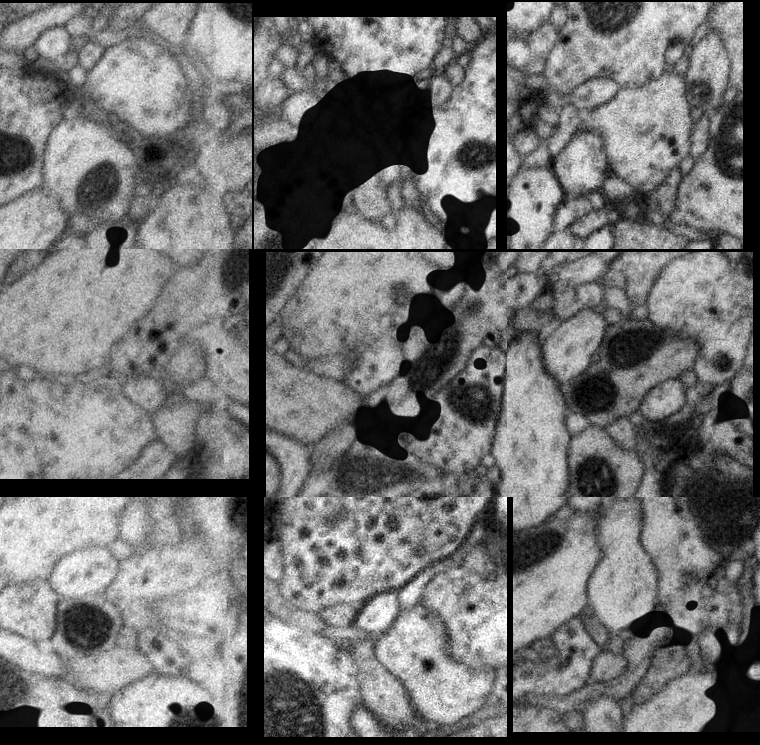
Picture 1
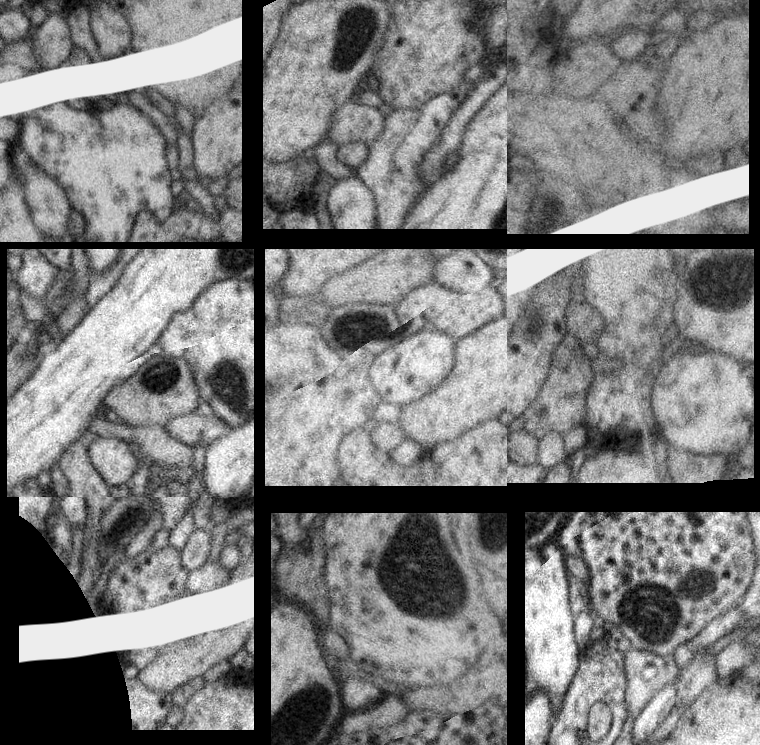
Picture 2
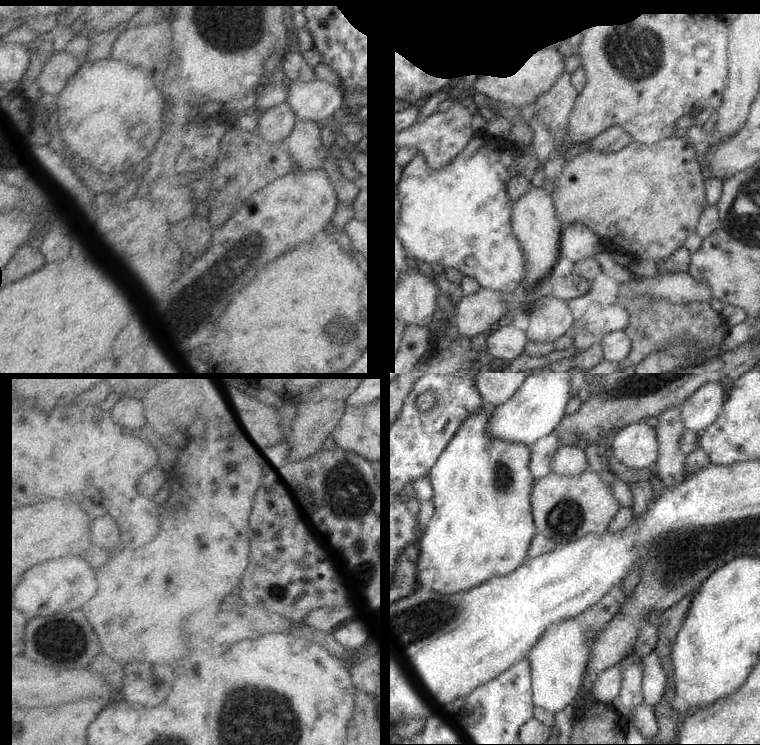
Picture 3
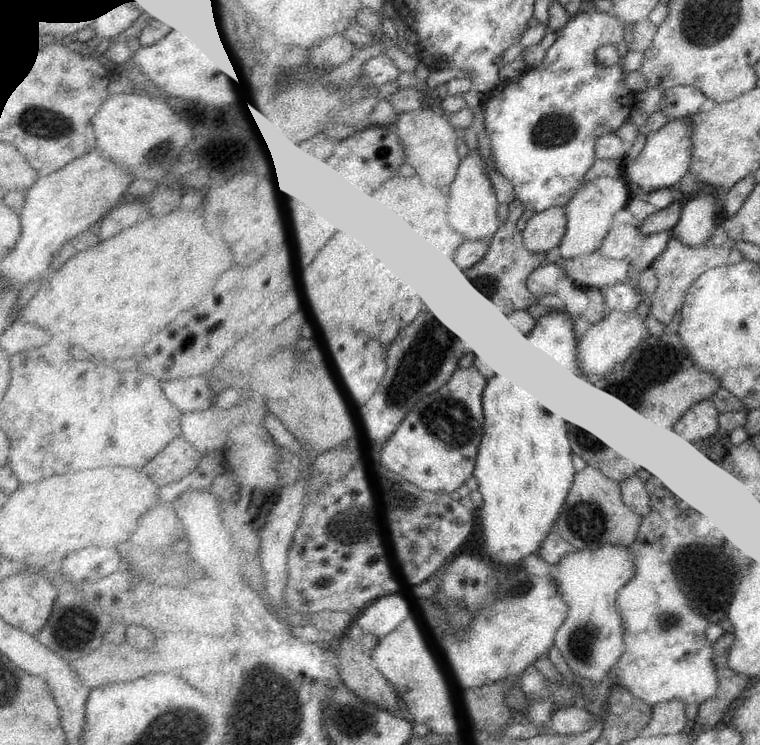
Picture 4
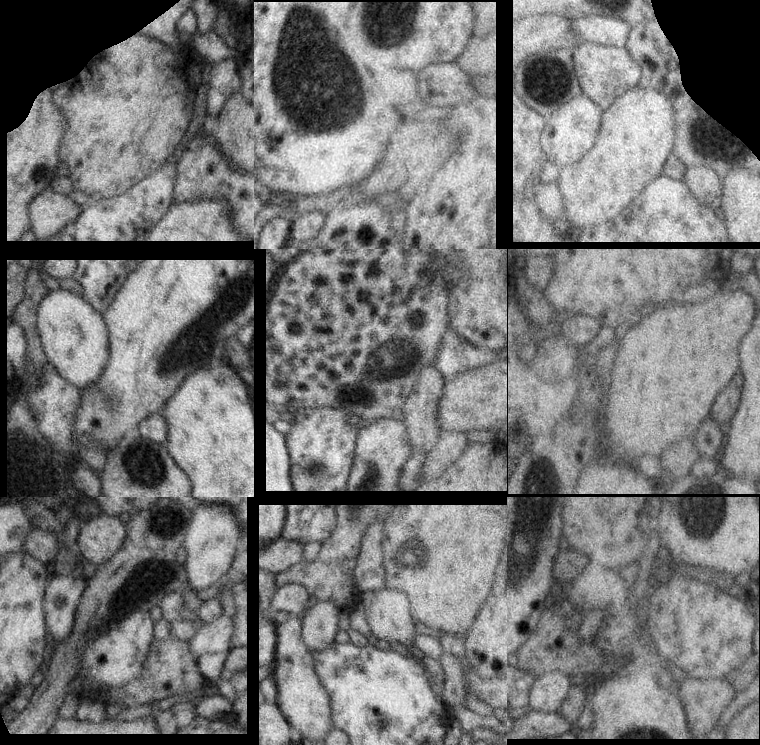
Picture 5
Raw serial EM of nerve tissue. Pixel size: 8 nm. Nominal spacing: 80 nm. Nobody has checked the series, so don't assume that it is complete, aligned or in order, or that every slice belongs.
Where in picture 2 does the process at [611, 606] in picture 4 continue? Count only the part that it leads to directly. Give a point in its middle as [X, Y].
[351, 210]

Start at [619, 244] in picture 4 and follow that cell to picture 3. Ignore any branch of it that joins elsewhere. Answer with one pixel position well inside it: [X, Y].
[547, 324]

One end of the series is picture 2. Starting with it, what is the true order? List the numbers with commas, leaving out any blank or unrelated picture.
2, 3, 5, 1, 4

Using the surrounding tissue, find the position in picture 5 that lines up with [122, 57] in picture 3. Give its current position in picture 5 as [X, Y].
[717, 678]

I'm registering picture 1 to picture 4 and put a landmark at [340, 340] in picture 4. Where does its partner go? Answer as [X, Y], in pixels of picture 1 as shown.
[353, 333]

